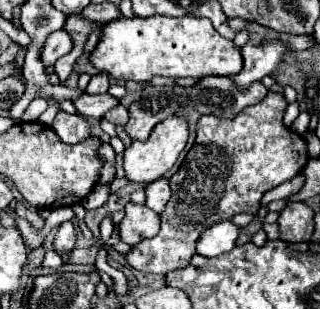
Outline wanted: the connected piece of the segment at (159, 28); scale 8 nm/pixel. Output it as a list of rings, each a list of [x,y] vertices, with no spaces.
[[[150,16],[150,18],[118,18],[102,26],[102,38],[90,56],[90,62],[100,72],[114,78],[148,82],[154,76],[166,78],[204,78],[204,76],[234,76],[242,70],[242,54],[230,40],[222,38],[210,20],[182,16]]]

